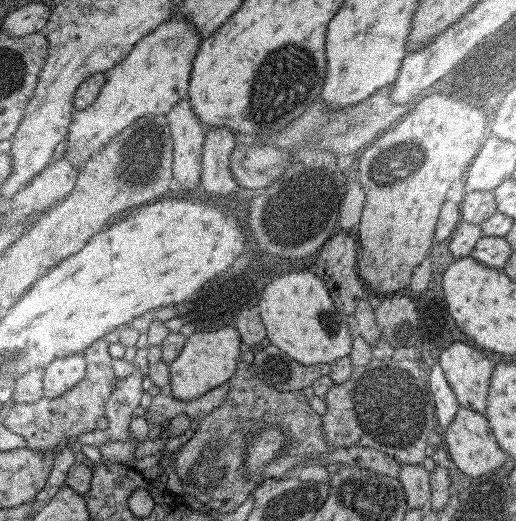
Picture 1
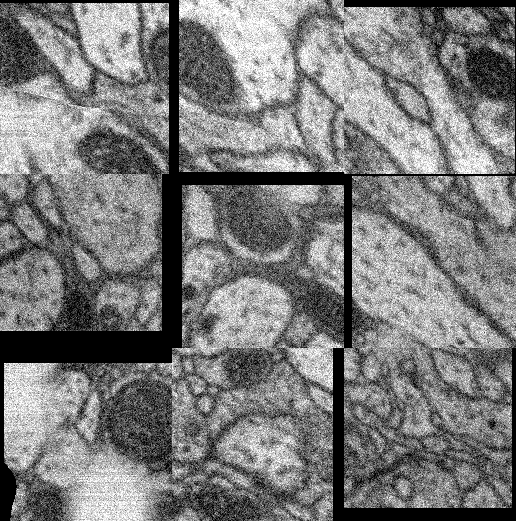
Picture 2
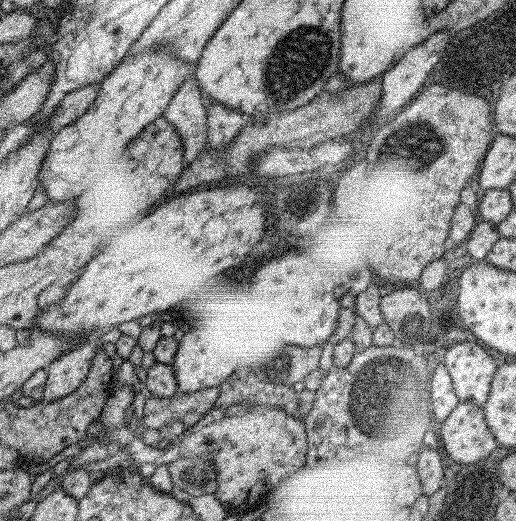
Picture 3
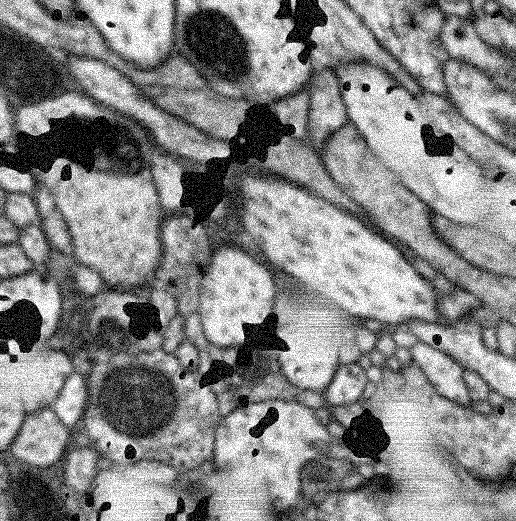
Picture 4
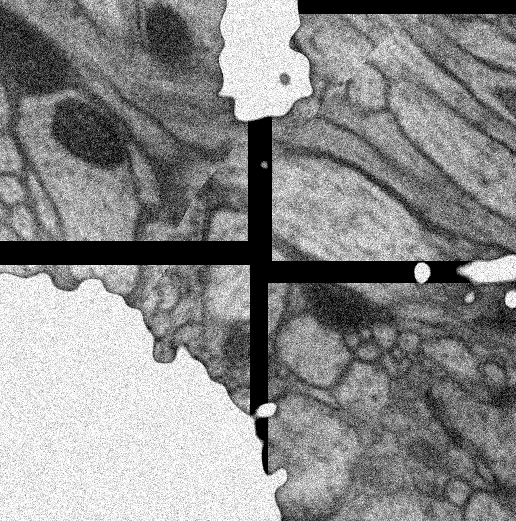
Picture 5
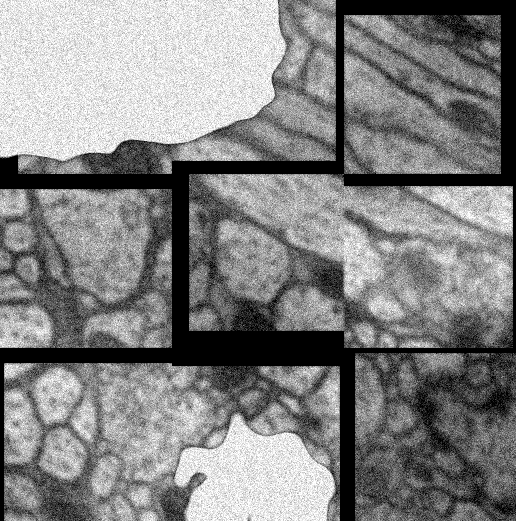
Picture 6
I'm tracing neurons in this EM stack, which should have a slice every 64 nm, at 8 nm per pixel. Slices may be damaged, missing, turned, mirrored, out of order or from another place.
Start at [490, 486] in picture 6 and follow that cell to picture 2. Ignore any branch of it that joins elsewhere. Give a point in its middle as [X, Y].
[493, 424]

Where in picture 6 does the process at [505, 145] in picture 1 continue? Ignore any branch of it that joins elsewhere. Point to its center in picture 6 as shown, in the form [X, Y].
[9, 198]

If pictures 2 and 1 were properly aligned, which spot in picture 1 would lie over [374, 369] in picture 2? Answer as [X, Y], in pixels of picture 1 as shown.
[159, 379]

